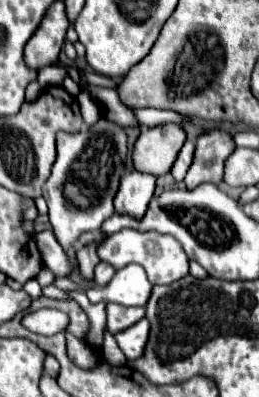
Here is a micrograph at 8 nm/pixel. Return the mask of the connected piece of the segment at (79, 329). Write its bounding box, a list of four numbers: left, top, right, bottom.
[29,297,89,341]

